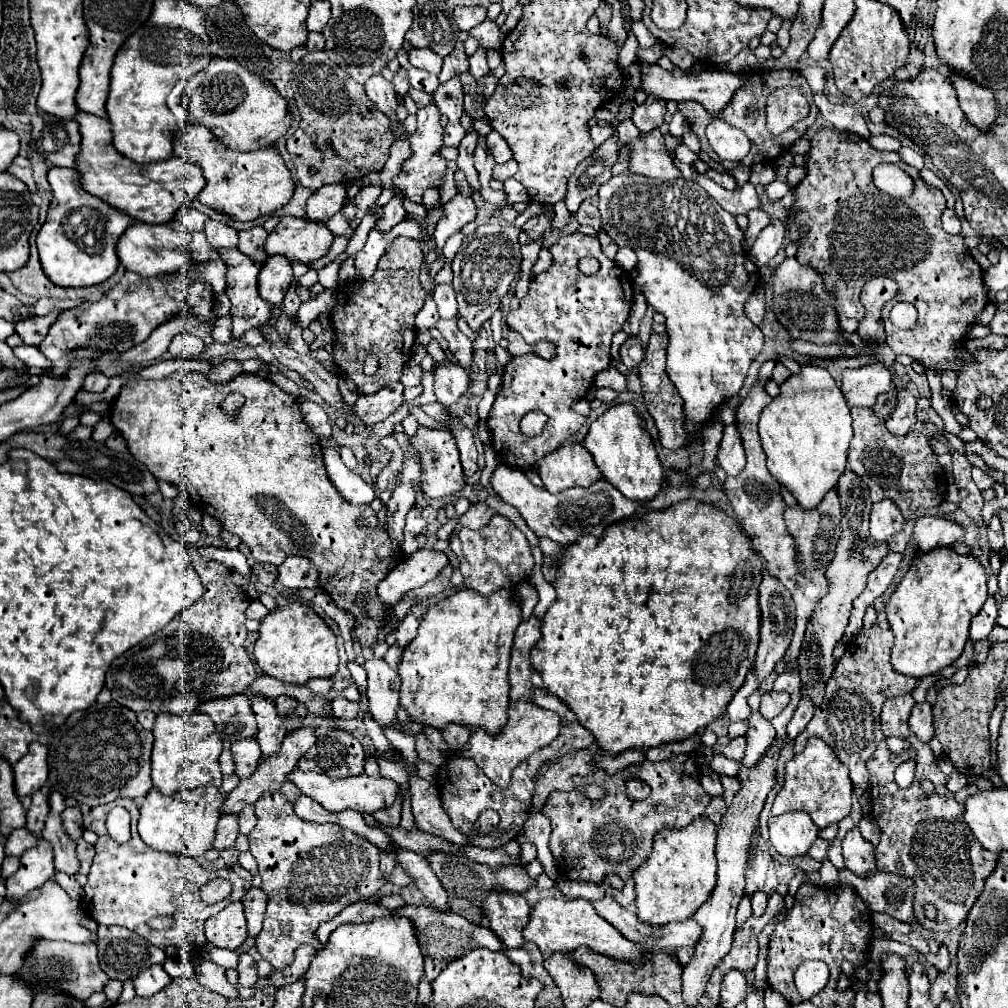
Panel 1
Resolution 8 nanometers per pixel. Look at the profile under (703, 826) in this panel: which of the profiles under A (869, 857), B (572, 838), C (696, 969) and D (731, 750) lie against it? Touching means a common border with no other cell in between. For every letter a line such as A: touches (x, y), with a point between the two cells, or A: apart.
A: apart
B: touches (652, 848)
C: touches (715, 873)
D: apart

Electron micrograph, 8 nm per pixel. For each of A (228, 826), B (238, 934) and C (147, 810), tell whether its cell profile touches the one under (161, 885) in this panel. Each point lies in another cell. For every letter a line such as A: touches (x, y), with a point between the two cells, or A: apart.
A: apart
B: touches (208, 918)
C: touches (153, 847)

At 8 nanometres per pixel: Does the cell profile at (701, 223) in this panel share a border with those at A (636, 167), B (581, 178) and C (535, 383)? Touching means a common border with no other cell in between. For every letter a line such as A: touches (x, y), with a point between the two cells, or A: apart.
A: touches (653, 177)
B: touches (603, 183)
C: touches (633, 281)

